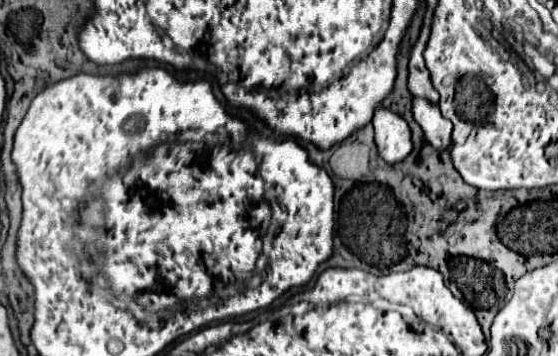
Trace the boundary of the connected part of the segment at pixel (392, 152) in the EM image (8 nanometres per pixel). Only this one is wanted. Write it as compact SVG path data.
M379 105L377 111L373 111L371 123L375 129L375 145L387 163L403 161L411 153L411 129L397 113Z

